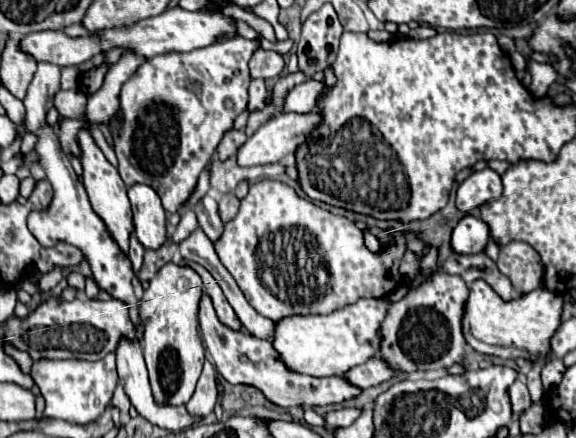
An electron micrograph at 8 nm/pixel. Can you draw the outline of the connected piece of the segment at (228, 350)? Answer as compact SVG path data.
M202 296L200 300L200 328L202 338L206 344L206 350L210 352L216 370L224 380L230 384L252 384L258 390L264 392L264 396L278 404L278 406L328 406L328 404L340 404L344 400L350 400L358 396L358 388L348 384L344 378L310 378L304 374L290 372L280 360L276 350L268 340L254 338L248 332L232 330L216 318L216 312L212 308L212 302L208 296Z

